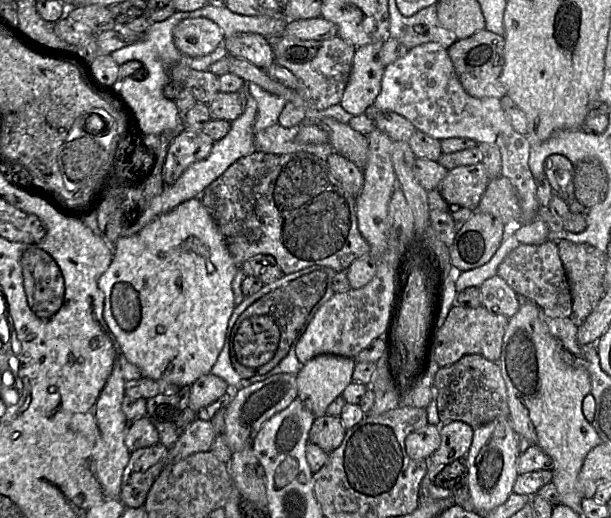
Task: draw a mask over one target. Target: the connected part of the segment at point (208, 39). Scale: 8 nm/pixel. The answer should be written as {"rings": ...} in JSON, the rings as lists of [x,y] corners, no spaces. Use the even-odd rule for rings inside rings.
{"rings":[[[188,18],[173,30],[176,48],[190,57],[212,53],[225,39],[222,29],[207,18]]]}

